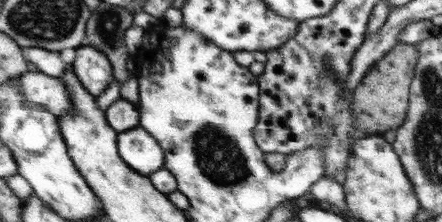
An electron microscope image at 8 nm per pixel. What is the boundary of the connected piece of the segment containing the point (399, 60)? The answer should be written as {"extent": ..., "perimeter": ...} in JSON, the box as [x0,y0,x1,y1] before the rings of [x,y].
{"extent":[352,41,420,142],"perimeter":[[[400,41],[363,77],[363,82],[355,90],[352,102],[355,120],[354,142],[375,134],[381,135],[391,128],[399,128],[405,122],[410,107],[410,90],[416,77],[417,58],[420,57],[417,52],[416,45]]]}

